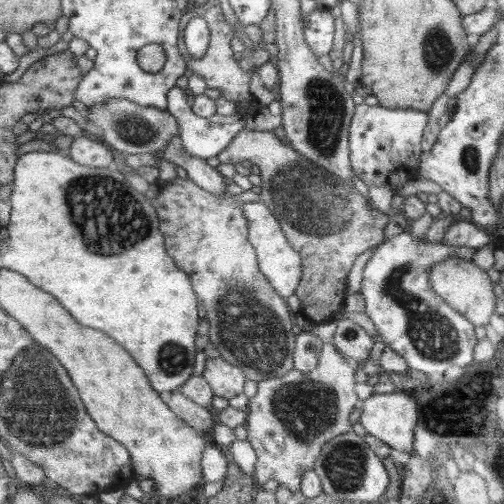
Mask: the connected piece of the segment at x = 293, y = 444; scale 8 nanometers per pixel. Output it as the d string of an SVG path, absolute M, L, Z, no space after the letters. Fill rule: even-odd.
M329 342L323 343L323 351L314 370L298 372L293 369L285 376L257 382L257 393L249 399L249 406L246 408L247 422L244 424L247 430L247 441L257 454L253 472L257 482L263 485L266 480L273 478L288 490L298 490L302 480L300 474L314 468L322 445L331 438L352 430L348 418L359 400L354 392L354 387L357 385L355 371L352 363Z

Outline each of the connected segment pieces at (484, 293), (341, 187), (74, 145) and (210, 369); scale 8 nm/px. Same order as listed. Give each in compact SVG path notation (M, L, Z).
M458 258L444 260L442 264L434 264L434 268L430 269L429 281L434 292L454 308L454 311L467 318L474 328L489 324L490 315L495 312L497 299L494 295L494 284L490 281L487 272L478 268L476 264Z
M243 128L217 157L220 163L224 164L229 162L240 164L242 160L249 160L259 166L262 180L260 201L276 217L291 248L298 252L303 261L302 278L295 290L301 304L300 312L318 324L332 321L335 314L345 309L345 299L348 295L346 280L355 260L366 250L384 242L384 229L389 222L388 214L366 207L366 197L363 197L357 189L351 188L345 182L339 182L339 178L312 164L290 145L284 145L272 131L262 132Z
M89 135L75 137L68 147L68 156L78 164L94 168L114 167L114 156L99 139Z
M220 355L208 357L205 363L206 368L202 375L216 396L229 399L244 392L247 379L240 368L228 363Z

